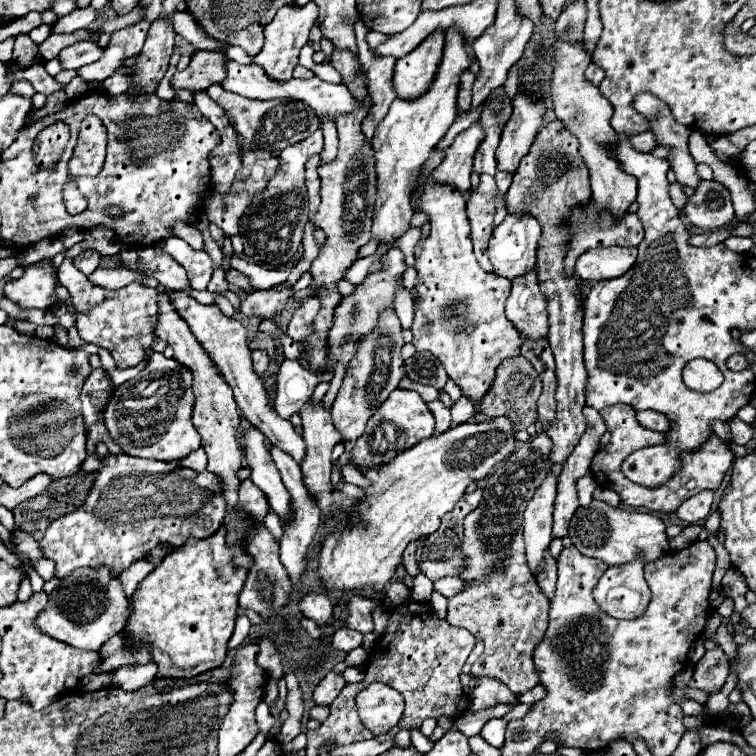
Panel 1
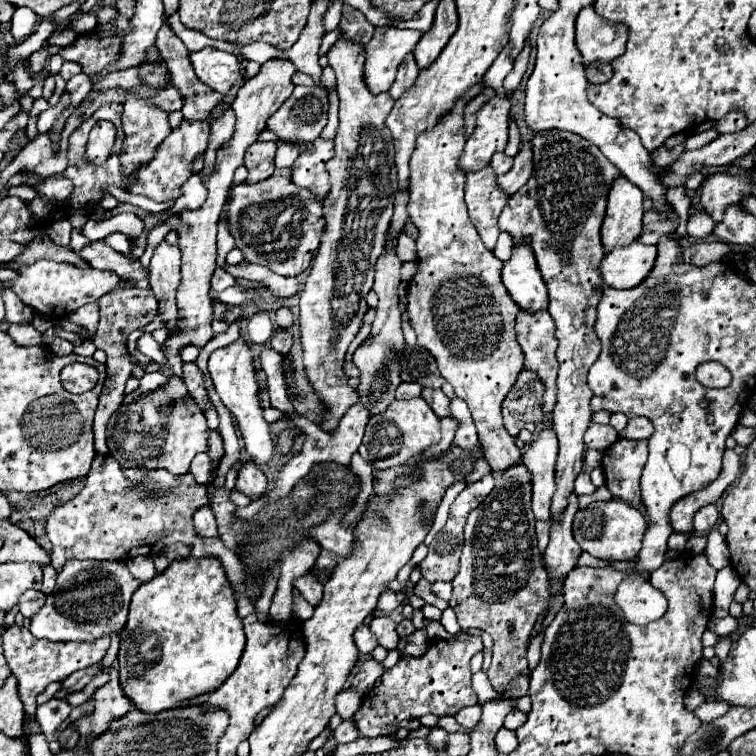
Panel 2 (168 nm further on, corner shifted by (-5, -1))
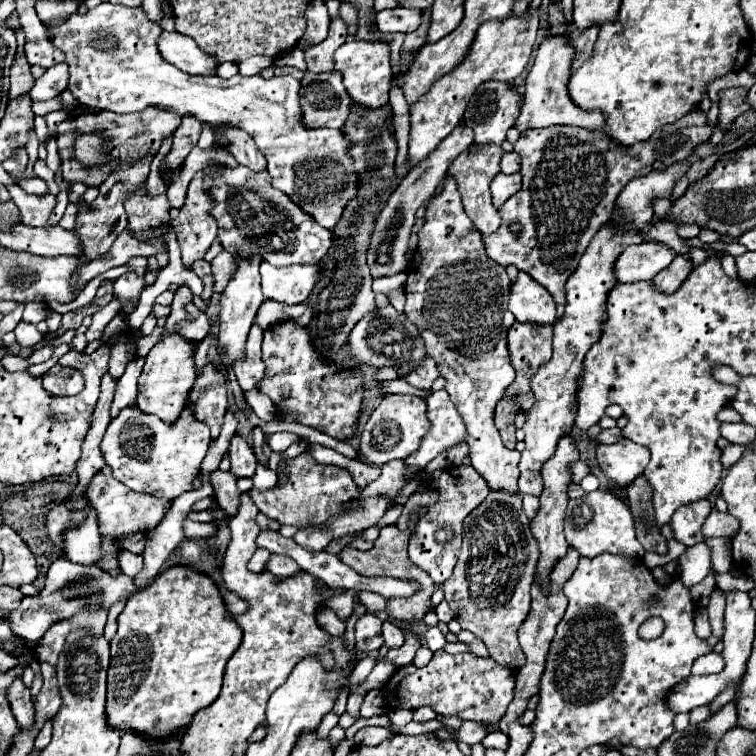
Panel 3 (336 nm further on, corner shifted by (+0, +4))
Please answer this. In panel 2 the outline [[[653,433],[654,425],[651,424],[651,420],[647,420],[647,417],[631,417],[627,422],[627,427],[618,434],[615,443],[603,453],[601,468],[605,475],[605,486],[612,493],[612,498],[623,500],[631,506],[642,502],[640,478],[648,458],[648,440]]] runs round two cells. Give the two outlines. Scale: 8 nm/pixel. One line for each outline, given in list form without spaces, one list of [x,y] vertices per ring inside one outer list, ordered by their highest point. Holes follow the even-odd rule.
[[[635,416],[629,418],[627,427],[618,434],[618,438],[625,438],[627,440],[642,440],[651,437],[654,433],[654,425],[651,424],[651,420],[647,420],[647,417]]]
[[[618,438],[601,459],[605,486],[618,498],[633,505],[642,502],[640,478],[648,458],[648,440]]]

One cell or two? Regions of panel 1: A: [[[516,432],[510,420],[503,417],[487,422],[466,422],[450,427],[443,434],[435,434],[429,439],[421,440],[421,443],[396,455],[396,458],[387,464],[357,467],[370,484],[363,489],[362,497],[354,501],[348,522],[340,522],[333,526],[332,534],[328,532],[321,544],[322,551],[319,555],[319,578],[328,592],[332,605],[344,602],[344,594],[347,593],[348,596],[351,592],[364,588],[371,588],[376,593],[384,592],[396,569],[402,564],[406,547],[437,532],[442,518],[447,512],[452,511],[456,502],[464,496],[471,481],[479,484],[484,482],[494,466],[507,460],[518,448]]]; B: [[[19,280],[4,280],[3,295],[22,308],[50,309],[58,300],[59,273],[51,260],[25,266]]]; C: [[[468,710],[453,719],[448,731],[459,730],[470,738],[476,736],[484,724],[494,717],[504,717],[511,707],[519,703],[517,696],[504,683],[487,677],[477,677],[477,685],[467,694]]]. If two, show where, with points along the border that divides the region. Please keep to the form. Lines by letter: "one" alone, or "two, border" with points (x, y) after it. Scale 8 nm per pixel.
A: one
B: one
C: two, border (511, 706), (508, 704), (496, 704), (491, 708), (480, 711), (468, 710)

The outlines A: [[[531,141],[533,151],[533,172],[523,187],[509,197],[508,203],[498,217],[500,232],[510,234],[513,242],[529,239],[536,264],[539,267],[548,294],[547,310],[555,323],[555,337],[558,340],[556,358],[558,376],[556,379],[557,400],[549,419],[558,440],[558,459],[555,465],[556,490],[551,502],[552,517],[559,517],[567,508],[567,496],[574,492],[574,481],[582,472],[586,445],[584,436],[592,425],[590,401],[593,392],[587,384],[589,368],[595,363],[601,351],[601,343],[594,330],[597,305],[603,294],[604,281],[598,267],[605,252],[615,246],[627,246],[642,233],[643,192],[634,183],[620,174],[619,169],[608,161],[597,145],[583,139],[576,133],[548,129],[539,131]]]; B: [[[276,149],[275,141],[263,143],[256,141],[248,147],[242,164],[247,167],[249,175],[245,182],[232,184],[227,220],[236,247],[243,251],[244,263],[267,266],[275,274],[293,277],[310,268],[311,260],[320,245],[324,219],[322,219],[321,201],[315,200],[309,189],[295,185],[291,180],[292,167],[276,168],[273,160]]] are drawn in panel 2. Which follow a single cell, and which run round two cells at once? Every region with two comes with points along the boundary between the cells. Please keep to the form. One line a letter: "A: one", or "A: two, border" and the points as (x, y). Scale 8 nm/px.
A: two, border (621, 175), (610, 184), (606, 194), (605, 211), (599, 232), (602, 247), (606, 251)
B: two, border (276, 168), (269, 176), (258, 182), (252, 184), (245, 182)

